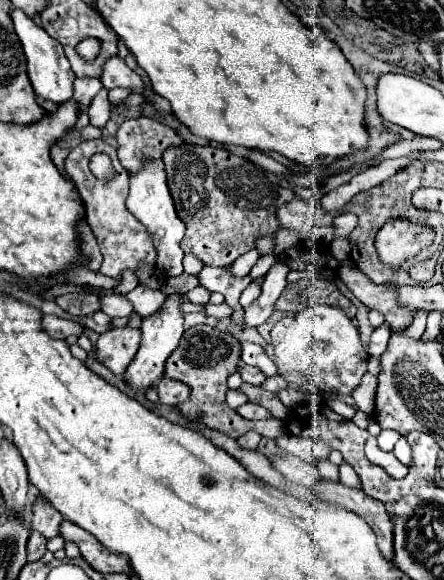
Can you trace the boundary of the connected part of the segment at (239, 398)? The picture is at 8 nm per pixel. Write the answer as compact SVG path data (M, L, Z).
M228 390L228 394L226 394L226 404L228 404L232 410L240 408L244 402L248 402L246 394L242 394L242 392L236 392L236 390Z

